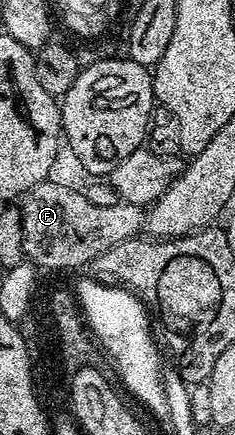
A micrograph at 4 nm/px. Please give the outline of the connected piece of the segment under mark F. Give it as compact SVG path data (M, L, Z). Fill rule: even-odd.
M51 178L37 184L20 204L26 260L39 269L89 265L95 252L133 240L141 233L138 231L143 231L147 217L143 205L119 202L112 206L96 206L88 200L85 191L77 192L66 184L57 184L56 180Z

